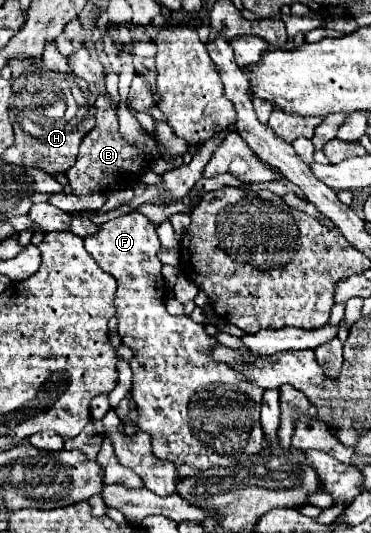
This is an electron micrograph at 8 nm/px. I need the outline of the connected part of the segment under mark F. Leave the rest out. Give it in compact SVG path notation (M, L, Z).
M129 212L125 216L113 218L101 226L97 236L85 238L85 250L93 256L101 270L107 270L117 280L115 308L119 320L119 336L125 346L129 346L135 356L129 362L133 370L131 396L137 404L139 420L137 426L151 436L153 454L161 460L169 460L175 466L187 464L195 470L207 468L229 468L247 462L251 456L261 452L261 398L265 390L251 386L239 370L215 362L207 350L217 346L217 338L205 332L203 324L197 324L187 316L171 316L165 310L165 278L161 274L161 260L157 258L161 244L153 222L149 222L141 212Z

